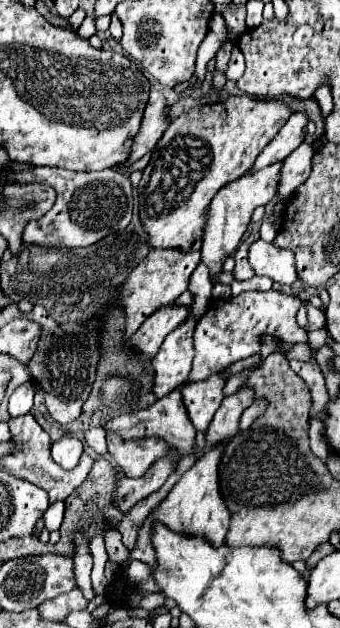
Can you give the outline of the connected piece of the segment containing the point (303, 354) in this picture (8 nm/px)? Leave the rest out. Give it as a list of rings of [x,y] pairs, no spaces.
[[[294,345],[294,347],[286,353],[286,357],[288,357],[288,359],[298,359],[298,361],[308,361],[308,359],[310,359],[310,347],[308,347],[308,345],[306,345],[306,347],[304,347],[304,345],[298,345],[298,347]]]

